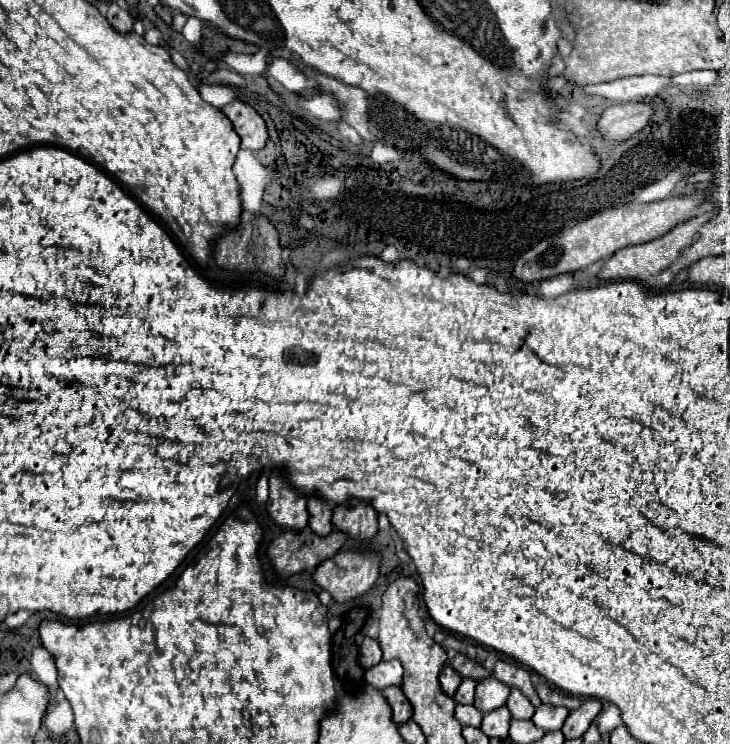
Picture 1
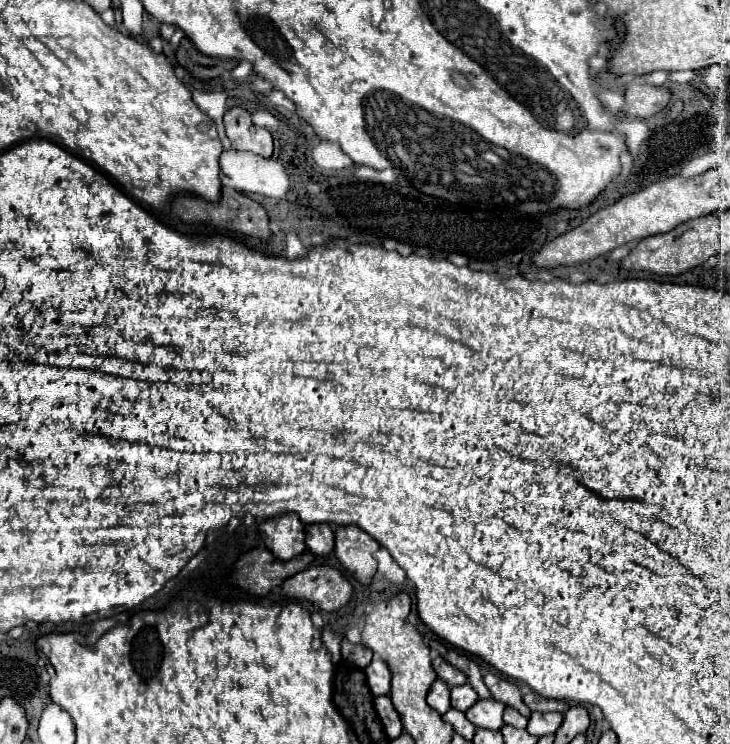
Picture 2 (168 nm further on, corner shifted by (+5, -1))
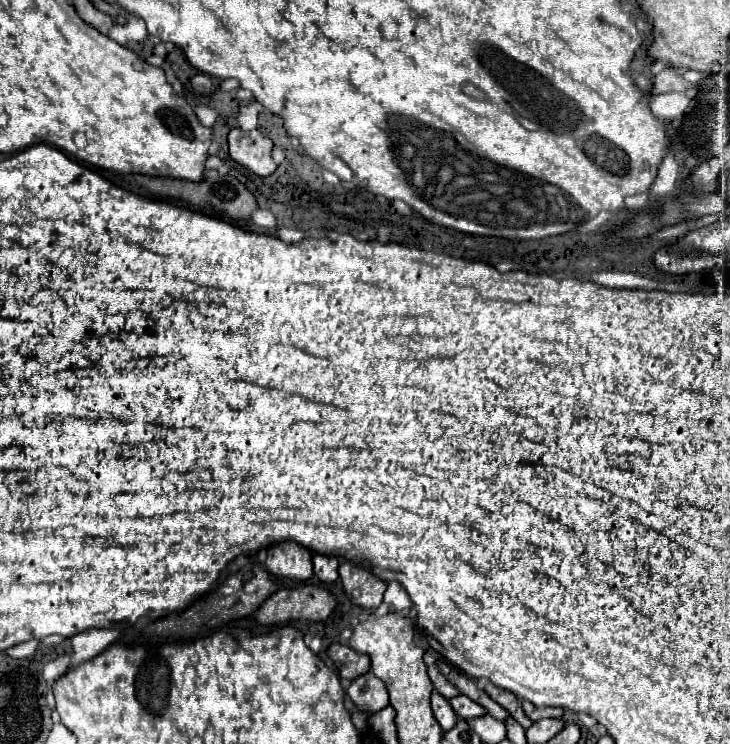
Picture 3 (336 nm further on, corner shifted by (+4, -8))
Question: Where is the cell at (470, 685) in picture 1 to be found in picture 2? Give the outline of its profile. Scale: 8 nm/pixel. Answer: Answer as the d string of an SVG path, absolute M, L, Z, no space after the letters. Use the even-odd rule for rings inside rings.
M461 685L461 687L453 687L451 689L451 707L459 709L459 711L467 711L471 705L477 703L477 693L469 687L469 685Z

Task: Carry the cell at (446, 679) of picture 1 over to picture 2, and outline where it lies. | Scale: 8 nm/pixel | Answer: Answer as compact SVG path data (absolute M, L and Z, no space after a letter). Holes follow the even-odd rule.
M435 679L435 683L431 685L429 689L429 695L427 695L427 703L437 711L437 713L447 713L451 709L449 705L449 687L447 683L443 683L441 679Z

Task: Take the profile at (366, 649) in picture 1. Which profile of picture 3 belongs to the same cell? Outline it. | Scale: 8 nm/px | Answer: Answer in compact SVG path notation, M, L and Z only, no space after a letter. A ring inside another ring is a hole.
M332 644L328 648L328 656L334 660L334 666L336 666L340 678L354 680L370 670L370 658L344 644Z

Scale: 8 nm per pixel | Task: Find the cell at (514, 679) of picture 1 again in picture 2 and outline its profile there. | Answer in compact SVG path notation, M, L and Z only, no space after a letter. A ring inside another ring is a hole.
M487 673L487 675L485 675L485 685L489 687L493 699L497 699L497 701L513 707L513 709L517 709L517 711L519 711L523 717L527 717L527 719L531 717L531 711L529 711L529 707L523 703L521 691L517 689L517 685L515 685L513 681L509 681L509 679L501 677L501 675L495 675L495 673Z

